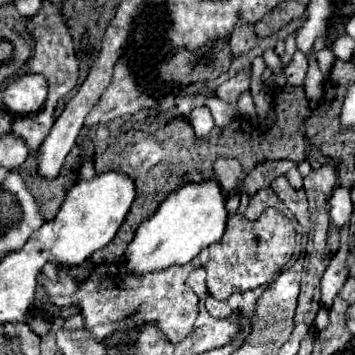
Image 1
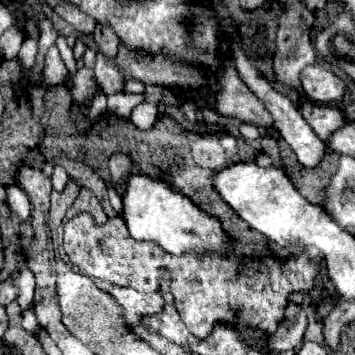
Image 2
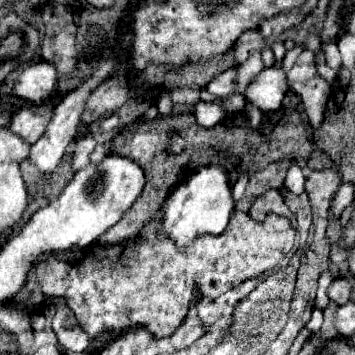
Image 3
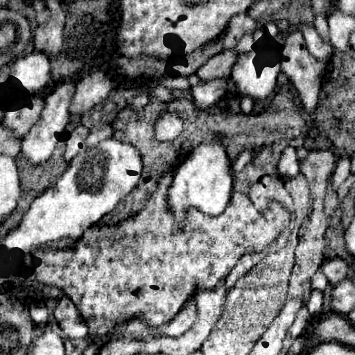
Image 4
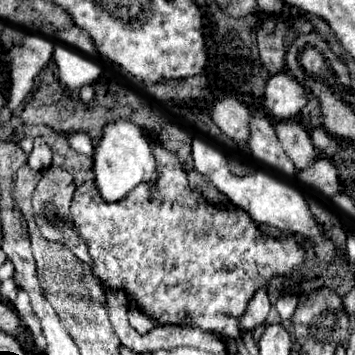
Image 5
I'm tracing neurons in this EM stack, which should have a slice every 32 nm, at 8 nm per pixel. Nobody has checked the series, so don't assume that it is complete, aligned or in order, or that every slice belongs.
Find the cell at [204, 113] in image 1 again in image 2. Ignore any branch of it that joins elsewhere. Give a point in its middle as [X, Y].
[143, 116]

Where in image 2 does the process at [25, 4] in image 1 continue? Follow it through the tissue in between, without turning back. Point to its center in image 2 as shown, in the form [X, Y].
[313, 0]

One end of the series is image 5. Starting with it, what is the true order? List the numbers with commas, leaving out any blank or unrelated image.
5, 4, 3, 2, 1

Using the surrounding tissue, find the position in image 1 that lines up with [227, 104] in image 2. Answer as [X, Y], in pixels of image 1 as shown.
[123, 103]

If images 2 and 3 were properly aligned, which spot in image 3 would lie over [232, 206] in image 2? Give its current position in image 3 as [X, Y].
[123, 209]

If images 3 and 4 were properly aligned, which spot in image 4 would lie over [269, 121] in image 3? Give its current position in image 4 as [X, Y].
[262, 102]

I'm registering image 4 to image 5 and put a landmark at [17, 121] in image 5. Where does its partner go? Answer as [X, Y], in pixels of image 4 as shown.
[311, 133]

